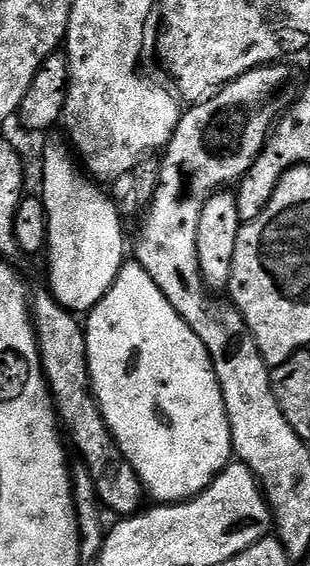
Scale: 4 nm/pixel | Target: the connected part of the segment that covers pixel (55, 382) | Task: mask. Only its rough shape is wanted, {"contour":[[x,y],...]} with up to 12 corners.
{"contour":[[29,301],[60,426],[115,515],[145,490],[105,423],[82,320]]}

